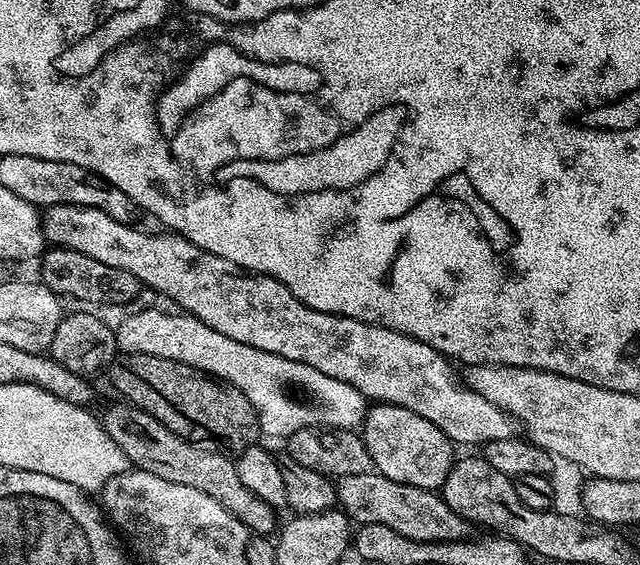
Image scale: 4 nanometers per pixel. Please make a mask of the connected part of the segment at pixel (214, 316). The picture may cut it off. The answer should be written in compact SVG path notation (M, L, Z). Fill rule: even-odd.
M56 204L44 209L43 223L45 238L50 245L70 248L79 254L87 254L87 258L95 258L95 262L103 262L106 266L115 266L115 270L127 270L127 274L135 274L135 278L146 289L154 288L162 292L167 299L178 304L176 307L182 313L199 318L213 330L219 330L219 334L235 338L235 342L279 354L288 360L303 362L319 370L319 374L327 374L327 378L339 378L339 382L355 386L355 390L365 395L366 401L403 406L403 410L411 410L411 414L419 414L419 418L427 418L427 422L439 426L439 430L443 430L443 434L447 434L454 445L484 446L492 440L518 435L518 425L501 412L499 406L487 402L483 394L465 387L458 373L457 376L453 373L454 365L449 357L407 334L386 328L383 324L368 324L355 318L315 310L301 302L295 294L291 294L291 290L287 290L287 286L283 286L283 282L275 278L264 276L261 272L246 272L236 268L227 262L227 258L219 258L219 254L211 254L195 246L195 242L168 230L140 232L137 226L115 222L115 218L103 214L103 210L95 210L91 206Z

